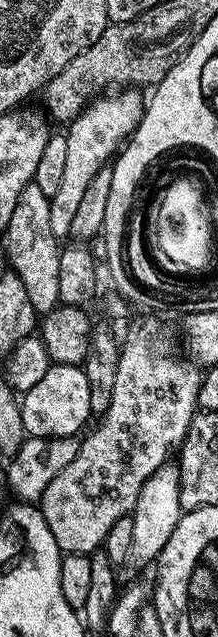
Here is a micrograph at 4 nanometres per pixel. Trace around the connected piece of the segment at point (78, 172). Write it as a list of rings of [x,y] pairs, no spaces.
[[[116,90],[101,95],[67,125],[66,170],[62,186],[58,186],[58,194],[50,198],[50,230],[54,230],[57,238],[68,236],[70,222],[74,222],[74,214],[86,194],[86,186],[90,186],[90,178],[94,178],[94,174],[98,174],[98,170],[102,170],[119,153],[122,145],[139,126],[146,107],[146,96],[140,92],[143,91]]]

